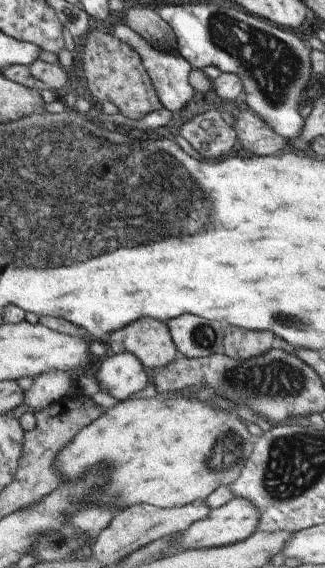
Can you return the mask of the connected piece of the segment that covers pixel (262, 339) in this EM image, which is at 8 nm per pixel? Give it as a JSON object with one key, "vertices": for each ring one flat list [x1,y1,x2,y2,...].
{"vertices":[[226,326,222,341,223,353,233,359,249,359,270,350,274,337,270,332]]}

